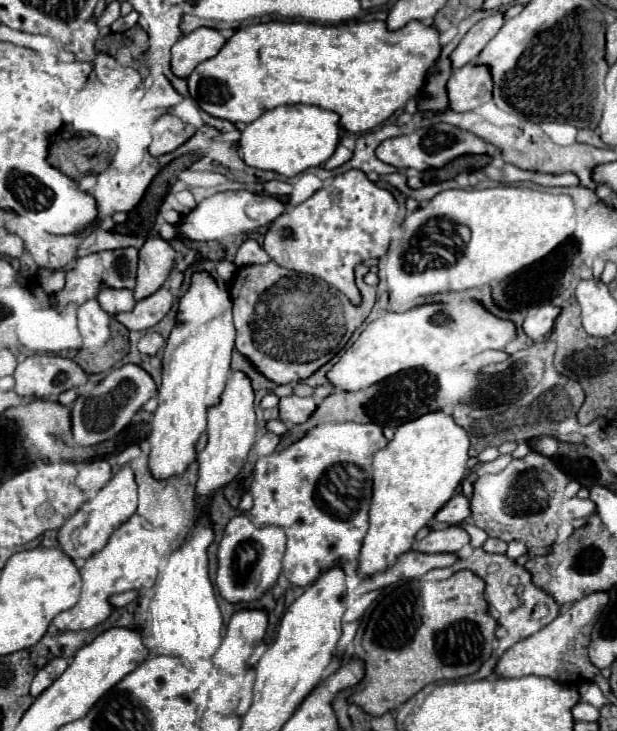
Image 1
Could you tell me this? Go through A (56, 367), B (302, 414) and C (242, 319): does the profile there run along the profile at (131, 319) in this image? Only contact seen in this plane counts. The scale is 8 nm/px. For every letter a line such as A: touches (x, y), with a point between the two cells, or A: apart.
A: apart
B: apart
C: apart

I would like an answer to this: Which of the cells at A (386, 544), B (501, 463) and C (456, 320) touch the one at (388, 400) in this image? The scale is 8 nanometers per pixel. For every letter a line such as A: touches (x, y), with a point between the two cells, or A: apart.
A: touches (416, 418)
B: apart
C: touches (367, 387)

